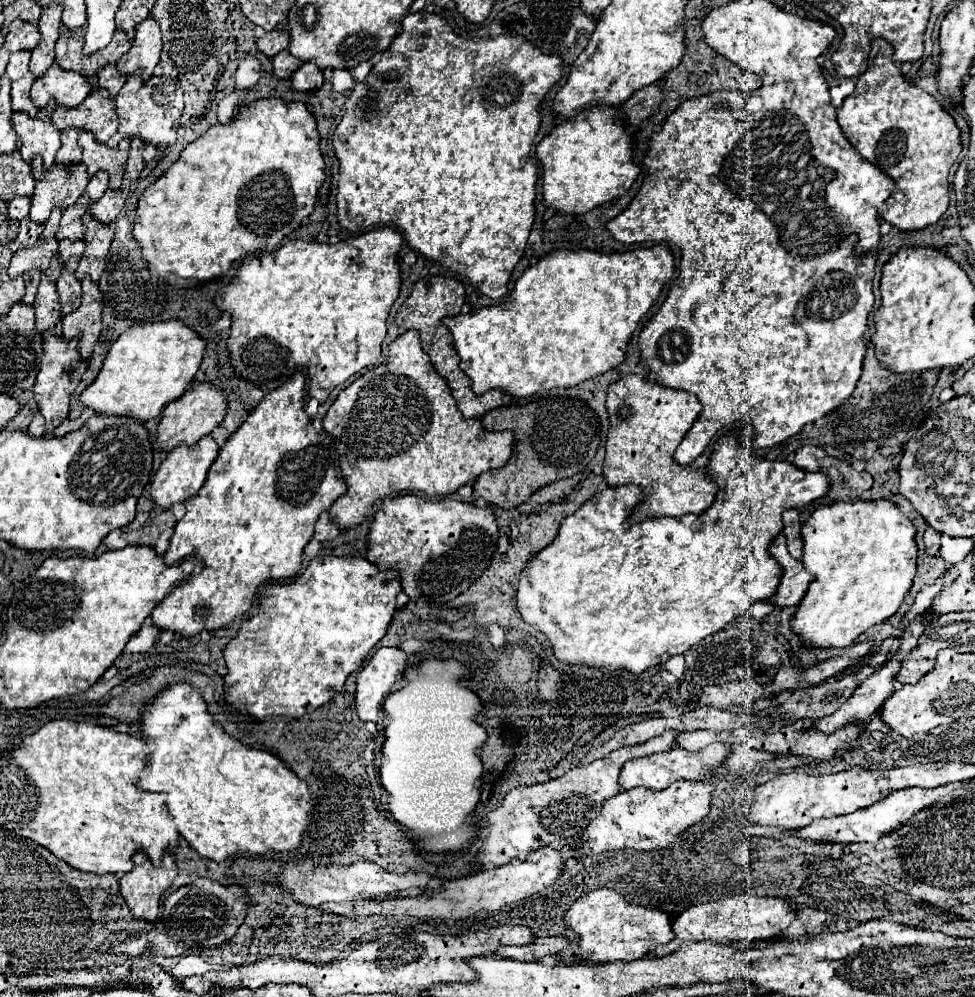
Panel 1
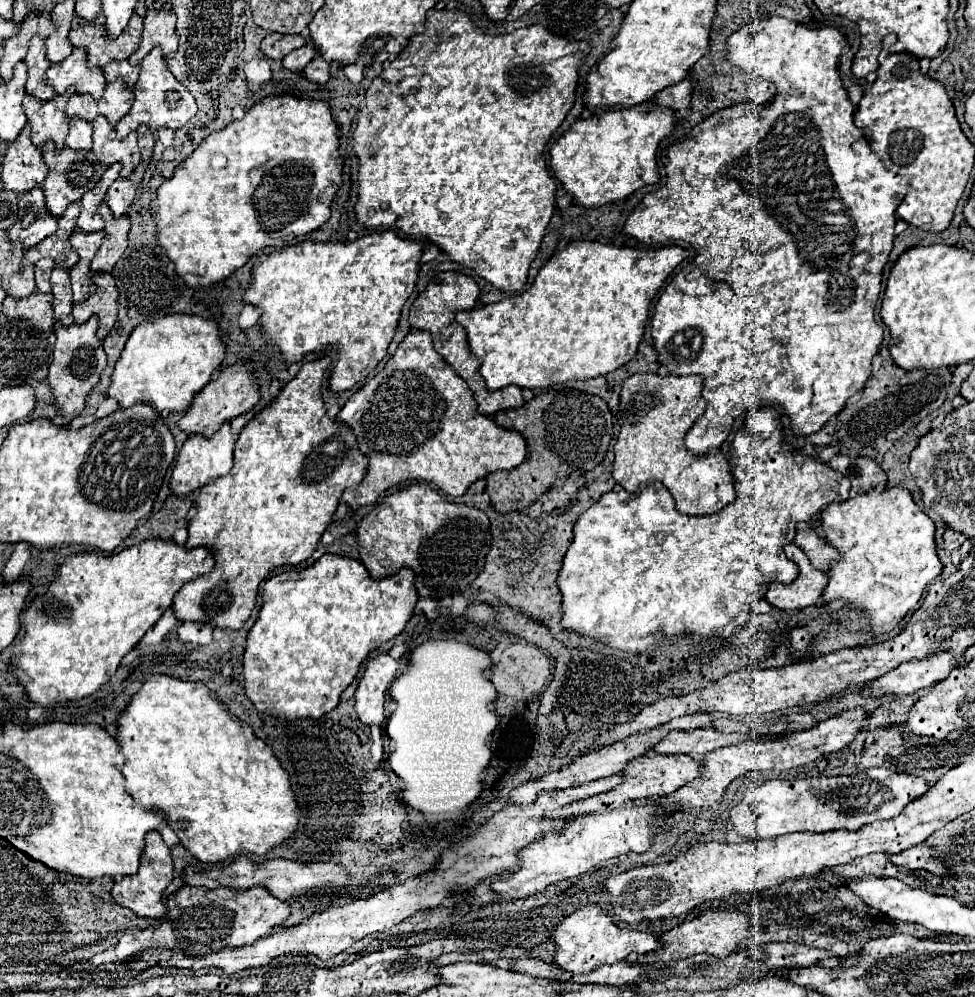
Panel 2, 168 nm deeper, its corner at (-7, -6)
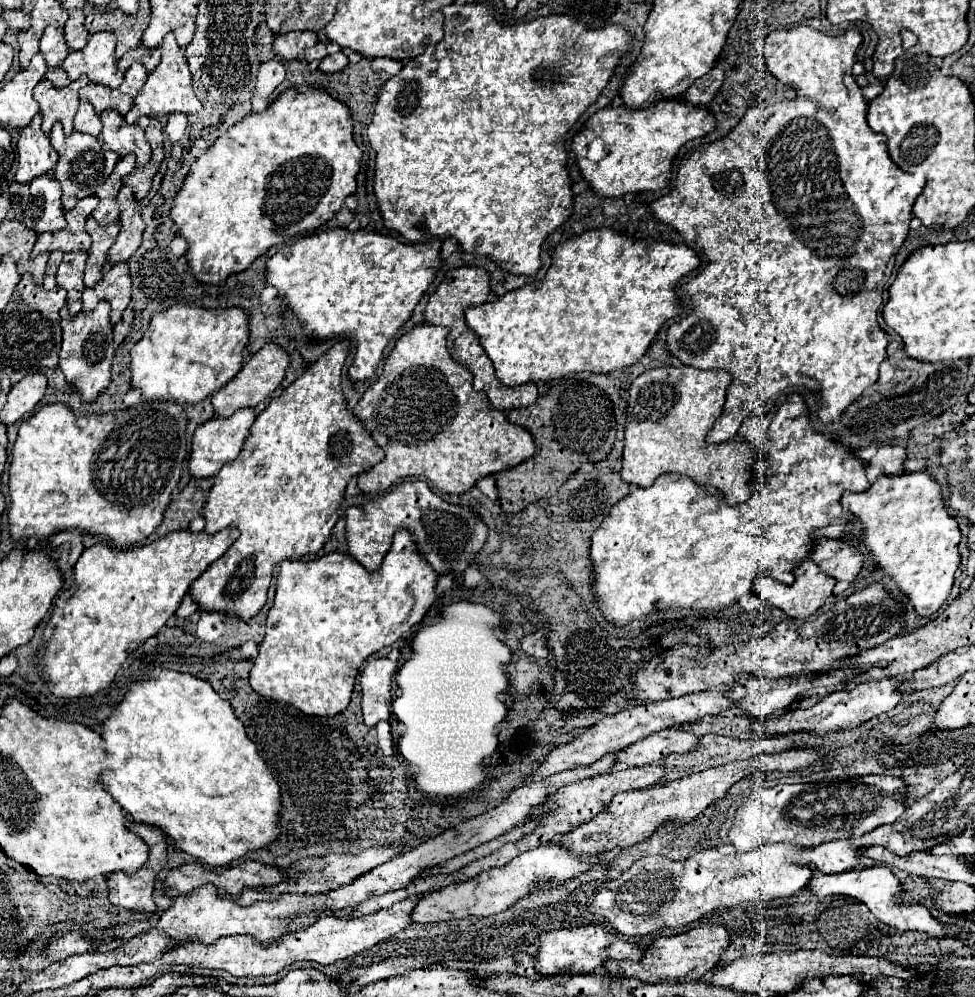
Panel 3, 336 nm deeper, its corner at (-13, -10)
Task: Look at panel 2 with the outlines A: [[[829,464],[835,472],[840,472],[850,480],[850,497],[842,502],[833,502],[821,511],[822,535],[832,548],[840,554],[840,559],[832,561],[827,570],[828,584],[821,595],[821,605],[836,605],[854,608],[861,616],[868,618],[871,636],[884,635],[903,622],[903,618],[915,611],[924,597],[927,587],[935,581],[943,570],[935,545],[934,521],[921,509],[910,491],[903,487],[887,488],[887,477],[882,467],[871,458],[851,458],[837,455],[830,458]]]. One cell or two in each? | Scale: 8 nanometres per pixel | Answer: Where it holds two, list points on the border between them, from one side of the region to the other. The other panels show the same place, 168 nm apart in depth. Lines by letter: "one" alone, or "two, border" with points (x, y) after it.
A: two, border (887, 488), (882, 490), (870, 489), (850, 496)

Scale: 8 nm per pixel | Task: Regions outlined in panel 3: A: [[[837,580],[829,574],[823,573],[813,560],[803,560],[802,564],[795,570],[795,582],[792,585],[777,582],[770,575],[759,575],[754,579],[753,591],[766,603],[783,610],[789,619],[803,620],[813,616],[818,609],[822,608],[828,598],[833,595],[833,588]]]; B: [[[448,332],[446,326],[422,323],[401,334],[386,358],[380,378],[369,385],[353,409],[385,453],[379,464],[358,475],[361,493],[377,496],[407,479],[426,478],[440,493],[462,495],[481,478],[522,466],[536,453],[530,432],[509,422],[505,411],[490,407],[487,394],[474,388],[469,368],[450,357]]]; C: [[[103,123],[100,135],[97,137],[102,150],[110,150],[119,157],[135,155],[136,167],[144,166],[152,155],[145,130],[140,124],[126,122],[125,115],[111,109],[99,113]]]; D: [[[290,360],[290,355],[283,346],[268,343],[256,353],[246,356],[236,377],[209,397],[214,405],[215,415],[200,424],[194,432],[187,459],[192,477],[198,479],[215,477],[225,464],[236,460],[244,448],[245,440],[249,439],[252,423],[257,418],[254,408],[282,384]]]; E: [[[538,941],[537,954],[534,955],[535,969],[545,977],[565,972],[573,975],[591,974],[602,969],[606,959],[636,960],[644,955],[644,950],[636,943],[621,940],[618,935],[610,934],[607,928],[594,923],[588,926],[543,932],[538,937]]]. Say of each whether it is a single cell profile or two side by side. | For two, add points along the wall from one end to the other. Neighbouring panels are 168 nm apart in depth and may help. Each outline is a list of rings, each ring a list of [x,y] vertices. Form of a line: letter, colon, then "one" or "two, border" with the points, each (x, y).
A: one
B: one
C: one
D: two, border (253, 408), (248, 406), (241, 407), (226, 416), (215, 415)
E: one

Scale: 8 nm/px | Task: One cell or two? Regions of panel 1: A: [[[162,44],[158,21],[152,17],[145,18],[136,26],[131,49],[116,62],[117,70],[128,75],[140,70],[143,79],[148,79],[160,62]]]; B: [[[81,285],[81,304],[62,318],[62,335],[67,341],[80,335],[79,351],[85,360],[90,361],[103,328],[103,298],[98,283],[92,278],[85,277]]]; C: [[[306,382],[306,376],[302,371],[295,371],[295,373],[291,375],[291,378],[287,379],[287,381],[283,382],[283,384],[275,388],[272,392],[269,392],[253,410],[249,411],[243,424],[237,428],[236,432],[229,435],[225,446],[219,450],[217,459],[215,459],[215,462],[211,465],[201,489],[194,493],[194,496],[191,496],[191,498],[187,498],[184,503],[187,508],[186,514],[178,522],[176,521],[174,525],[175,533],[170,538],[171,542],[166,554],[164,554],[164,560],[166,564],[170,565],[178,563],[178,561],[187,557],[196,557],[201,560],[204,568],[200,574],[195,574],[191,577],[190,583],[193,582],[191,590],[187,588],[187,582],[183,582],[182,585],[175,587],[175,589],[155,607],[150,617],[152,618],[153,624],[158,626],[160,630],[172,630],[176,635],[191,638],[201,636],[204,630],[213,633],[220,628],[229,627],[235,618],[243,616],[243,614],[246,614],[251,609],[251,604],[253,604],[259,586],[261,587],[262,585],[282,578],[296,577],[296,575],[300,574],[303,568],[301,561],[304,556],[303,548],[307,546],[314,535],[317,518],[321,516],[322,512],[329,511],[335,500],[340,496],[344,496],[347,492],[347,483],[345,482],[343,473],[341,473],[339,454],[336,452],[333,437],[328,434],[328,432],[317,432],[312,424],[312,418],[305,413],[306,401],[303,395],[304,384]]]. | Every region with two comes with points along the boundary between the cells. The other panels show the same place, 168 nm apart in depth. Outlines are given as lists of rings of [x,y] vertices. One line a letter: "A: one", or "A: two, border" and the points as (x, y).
A: one
B: one
C: one

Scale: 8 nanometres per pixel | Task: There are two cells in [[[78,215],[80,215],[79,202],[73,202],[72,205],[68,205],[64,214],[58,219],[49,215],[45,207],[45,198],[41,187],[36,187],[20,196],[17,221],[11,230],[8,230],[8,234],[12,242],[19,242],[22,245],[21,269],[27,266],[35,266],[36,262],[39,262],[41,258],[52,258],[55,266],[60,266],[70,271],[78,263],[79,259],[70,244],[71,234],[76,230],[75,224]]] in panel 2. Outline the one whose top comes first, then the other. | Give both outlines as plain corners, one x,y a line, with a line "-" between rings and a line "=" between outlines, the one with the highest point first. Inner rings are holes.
41,187
19,197
17,221
8,230
12,242
19,242
23,250
33,248
57,229
57,218
49,215
=
79,202
68,205
64,214
57,219
58,229
40,242
38,246
23,250
21,269
27,266
35,266
41,258
54,259
55,266
69,270
78,263
79,256
72,250
70,244
71,234
76,230
75,224
80,215

